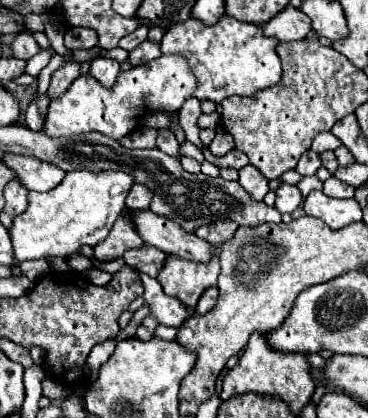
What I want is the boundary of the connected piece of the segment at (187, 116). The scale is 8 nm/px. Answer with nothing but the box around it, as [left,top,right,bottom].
[178,97,208,148]

